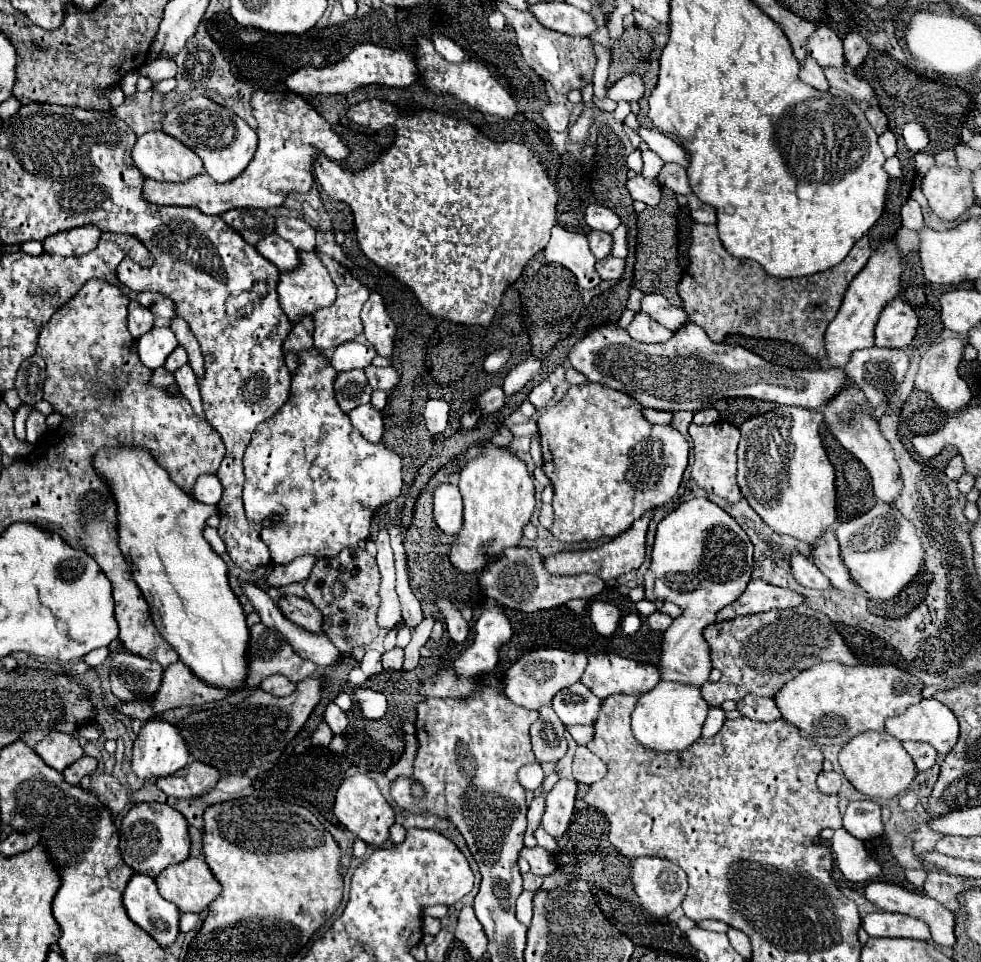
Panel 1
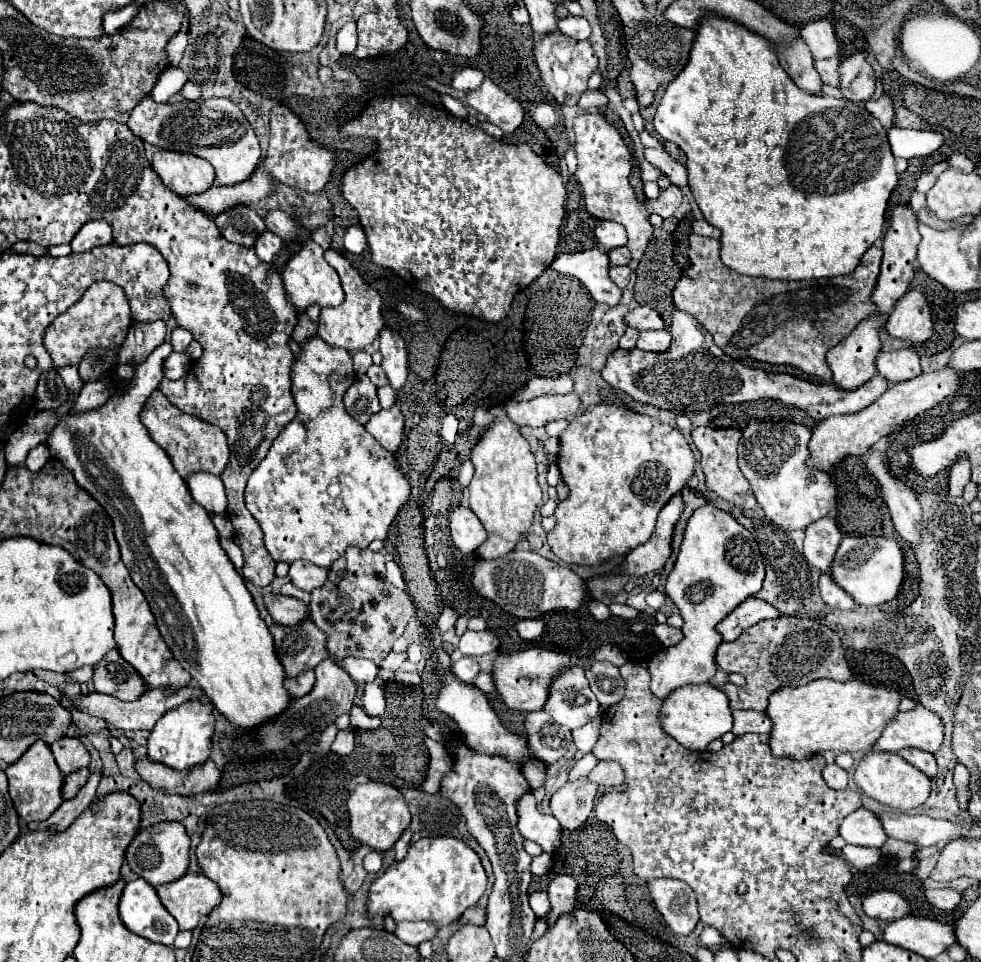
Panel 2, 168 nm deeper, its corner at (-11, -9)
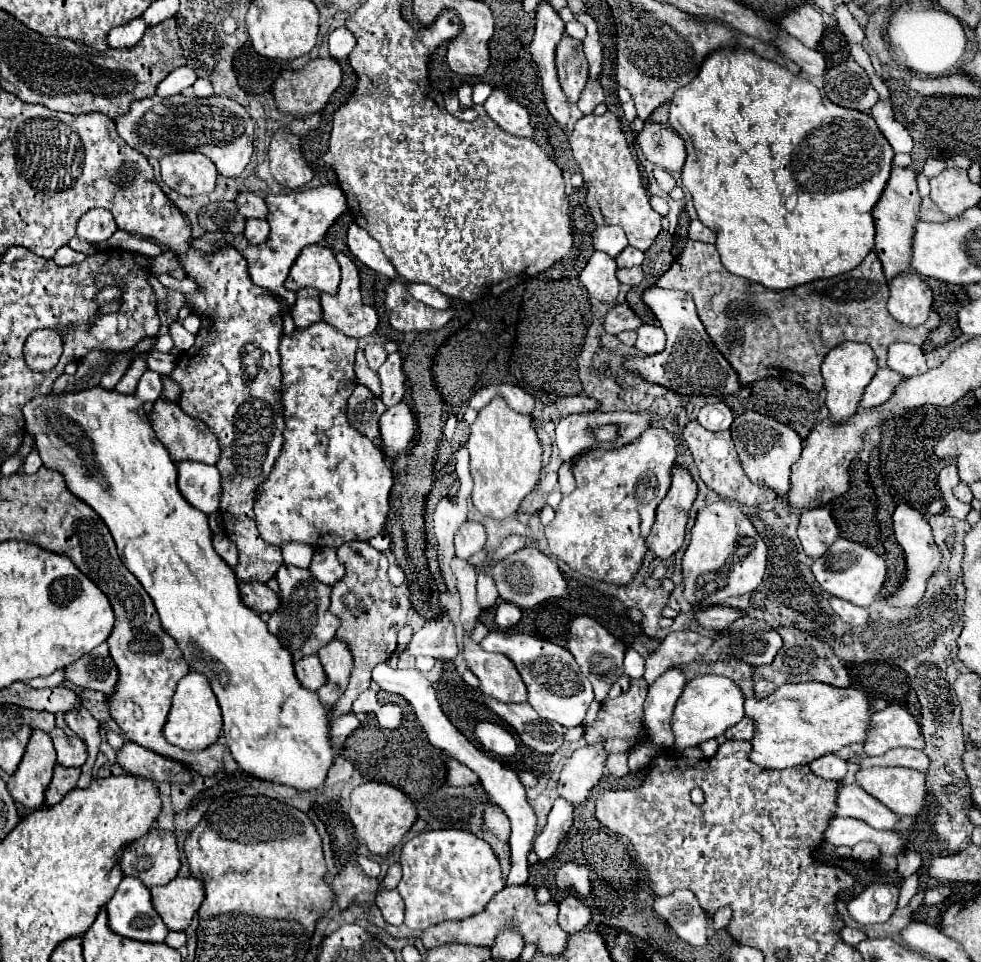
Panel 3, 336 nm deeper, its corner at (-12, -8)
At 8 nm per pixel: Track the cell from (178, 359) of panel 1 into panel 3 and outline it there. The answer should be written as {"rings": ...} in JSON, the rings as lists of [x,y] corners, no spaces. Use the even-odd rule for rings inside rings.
{"rings":[[[151,353],[149,355],[149,369],[159,375],[171,375],[177,365],[177,355],[173,353]]]}

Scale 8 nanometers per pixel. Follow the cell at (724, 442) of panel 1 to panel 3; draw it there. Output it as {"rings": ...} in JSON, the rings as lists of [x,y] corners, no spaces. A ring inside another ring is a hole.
{"rings":[[[695,419],[687,423],[687,427],[683,429],[683,439],[687,441],[689,445],[689,451],[695,459],[695,465],[699,469],[699,475],[701,479],[705,481],[705,485],[709,489],[713,489],[715,493],[719,493],[721,497],[727,497],[727,499],[735,499],[739,501],[741,505],[751,505],[751,507],[759,507],[773,497],[773,491],[771,489],[765,489],[765,487],[759,487],[759,485],[753,485],[743,469],[741,469],[741,463],[739,463],[739,457],[737,457],[737,451],[735,451],[735,445],[733,445],[733,439],[731,439],[731,431],[719,431],[719,433],[711,433],[707,429],[703,429]]]}

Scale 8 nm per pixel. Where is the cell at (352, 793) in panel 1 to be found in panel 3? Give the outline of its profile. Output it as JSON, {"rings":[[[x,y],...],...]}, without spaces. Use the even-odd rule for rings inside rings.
{"rings":[[[369,781],[353,789],[349,801],[349,817],[357,837],[367,845],[367,849],[373,855],[387,855],[411,829],[413,821],[417,819],[417,811],[411,799],[401,789],[389,783]]]}

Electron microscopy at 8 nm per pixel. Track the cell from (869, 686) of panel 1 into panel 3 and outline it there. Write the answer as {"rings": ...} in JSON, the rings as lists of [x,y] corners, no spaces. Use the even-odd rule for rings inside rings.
{"rings":[[[797,683],[797,685],[781,685],[767,699],[745,699],[745,715],[755,719],[757,729],[753,737],[751,761],[761,765],[763,769],[787,769],[797,765],[809,765],[811,761],[837,753],[845,745],[863,743],[867,739],[867,731],[871,727],[871,701],[869,697],[853,687],[833,687],[827,683]]]}

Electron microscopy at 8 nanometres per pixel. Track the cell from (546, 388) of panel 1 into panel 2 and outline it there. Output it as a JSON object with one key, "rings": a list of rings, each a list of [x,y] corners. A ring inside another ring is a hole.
{"rings":[[[576,392],[564,396],[542,396],[530,402],[508,402],[506,410],[508,416],[518,426],[532,426],[540,428],[552,420],[572,418],[580,408],[580,398]]]}

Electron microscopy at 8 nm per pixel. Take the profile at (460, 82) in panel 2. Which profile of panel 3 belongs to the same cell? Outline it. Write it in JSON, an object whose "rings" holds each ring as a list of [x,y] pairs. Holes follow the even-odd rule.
{"rings":[[[475,83],[473,85],[473,103],[483,105],[489,95],[491,95],[491,85],[487,85],[487,83]]]}

